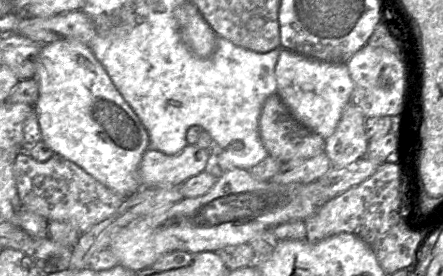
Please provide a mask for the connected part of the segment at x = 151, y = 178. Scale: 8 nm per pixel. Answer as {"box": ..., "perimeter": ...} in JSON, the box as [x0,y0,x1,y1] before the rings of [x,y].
{"box":[139,145,209,187],"perimeter":[[[186,145],[178,154],[167,155],[148,148],[139,166],[144,187],[180,186],[187,179],[205,171],[209,160],[207,149]]]}

